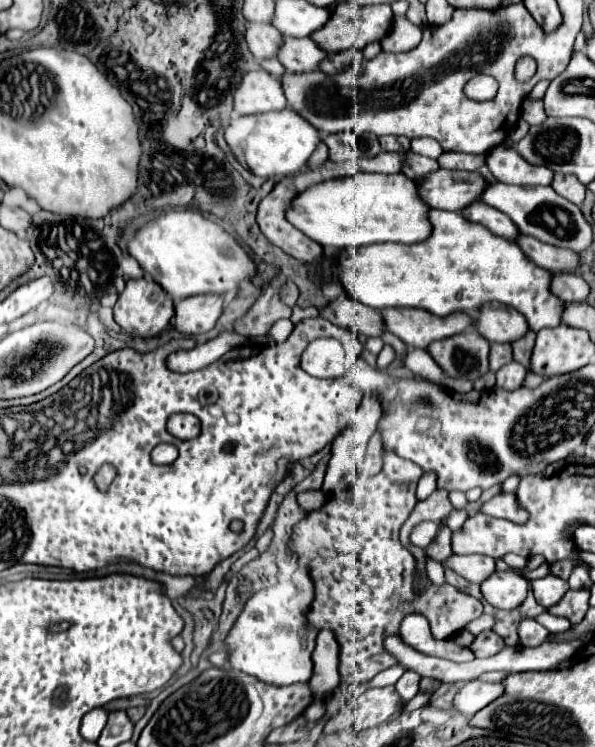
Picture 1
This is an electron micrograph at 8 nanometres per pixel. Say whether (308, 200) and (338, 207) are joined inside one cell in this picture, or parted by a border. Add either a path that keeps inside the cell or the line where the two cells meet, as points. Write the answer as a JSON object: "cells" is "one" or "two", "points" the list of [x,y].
{"cells":"one","points":[[336,206]]}

